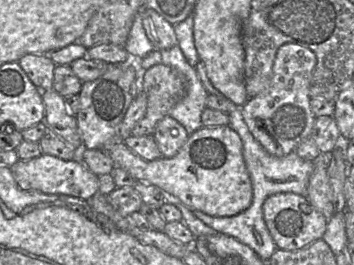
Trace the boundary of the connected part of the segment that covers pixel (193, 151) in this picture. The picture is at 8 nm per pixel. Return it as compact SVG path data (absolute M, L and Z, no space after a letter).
M228 125L203 126L188 136L174 157L160 157L152 161L138 156L123 141L117 138L114 143L105 143L102 147L114 166L128 172L136 181L153 184L167 196L178 198L192 211L218 217L234 216L252 203L253 188L243 158L242 141Z

